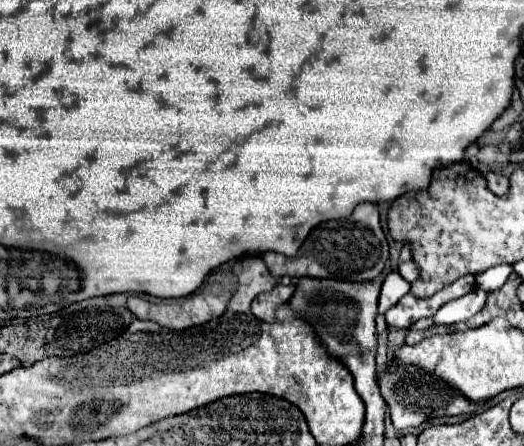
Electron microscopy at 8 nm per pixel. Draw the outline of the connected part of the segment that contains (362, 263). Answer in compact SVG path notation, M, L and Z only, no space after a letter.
M364 202L360 204L350 218L344 220L328 220L318 224L308 238L304 240L300 252L294 258L288 258L278 252L266 252L262 254L262 260L266 262L272 276L282 278L338 278L346 282L368 282L380 276L384 270L384 264L388 260L388 242L380 226L380 214L378 204Z

